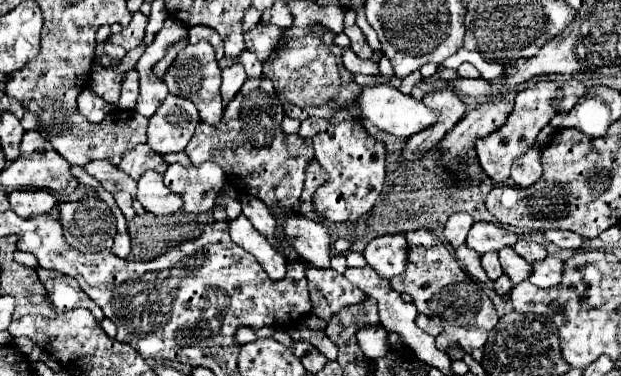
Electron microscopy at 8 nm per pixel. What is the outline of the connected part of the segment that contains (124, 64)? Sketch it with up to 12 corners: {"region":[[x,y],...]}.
{"region":[[147,45],[127,51],[113,67],[95,59],[89,81],[109,105],[117,101],[125,75]]}

